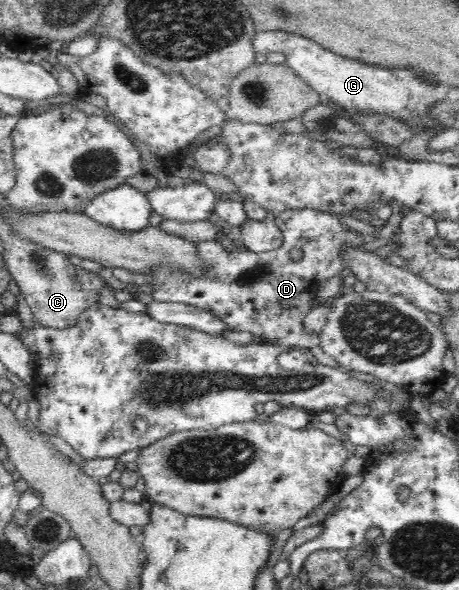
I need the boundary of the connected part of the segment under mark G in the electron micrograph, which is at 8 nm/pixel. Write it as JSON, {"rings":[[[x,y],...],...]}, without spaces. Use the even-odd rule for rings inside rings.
{"rings":[[[274,29],[273,31],[256,32],[252,38],[255,52],[268,55],[270,52],[280,52],[286,57],[288,65],[308,86],[323,95],[324,99],[331,99],[340,106],[353,110],[373,110],[386,113],[395,119],[420,116],[436,104],[432,86],[416,78],[412,72],[406,70],[386,70],[378,65],[372,66],[364,60],[350,56],[334,54],[313,40],[295,32]]]}

